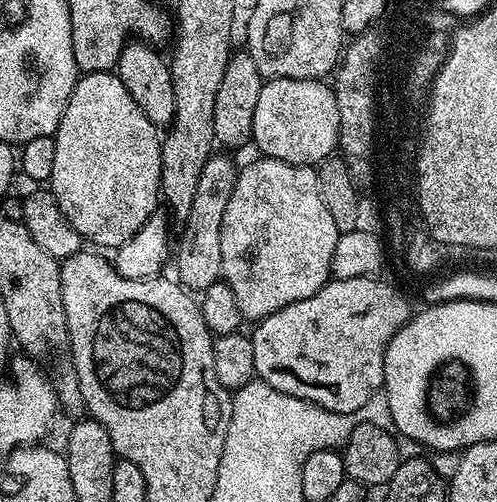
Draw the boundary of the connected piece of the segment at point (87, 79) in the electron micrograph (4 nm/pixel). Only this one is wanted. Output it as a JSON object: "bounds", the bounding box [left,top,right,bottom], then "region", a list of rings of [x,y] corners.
{"bounds":[50,71,163,249],"region":[[[90,71],[81,74],[79,78],[77,78],[54,136],[56,147],[54,143],[54,150],[50,155],[52,165],[50,190],[52,194],[56,196],[58,202],[60,202],[60,208],[64,210],[64,216],[67,217],[68,222],[72,224],[72,228],[85,240],[93,239],[93,241],[97,243],[97,245],[95,244],[97,248],[112,247],[111,249],[118,249],[126,241],[130,241],[130,237],[134,237],[134,233],[138,233],[138,229],[142,229],[142,225],[146,225],[146,221],[158,210],[159,203],[156,202],[161,202],[162,199],[160,174],[162,173],[163,150],[161,132],[159,135],[156,131],[159,131],[157,124],[148,118],[147,113],[144,112],[139,101],[128,92],[128,86],[124,84],[119,74],[113,73],[112,71]]]}

